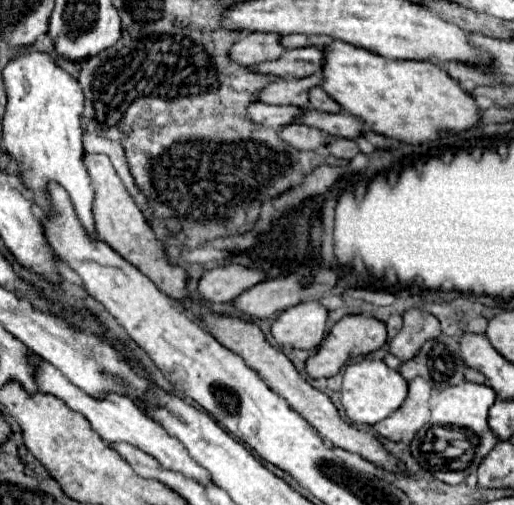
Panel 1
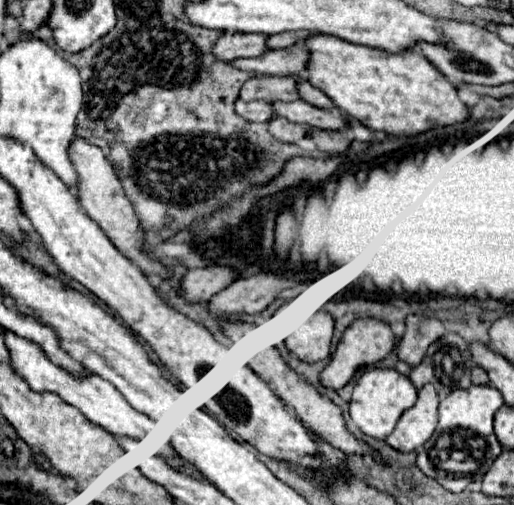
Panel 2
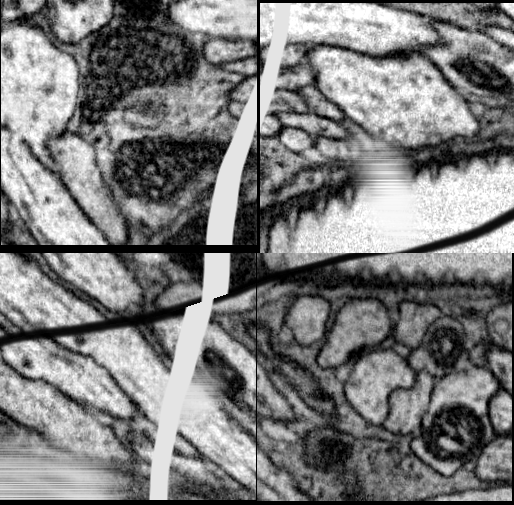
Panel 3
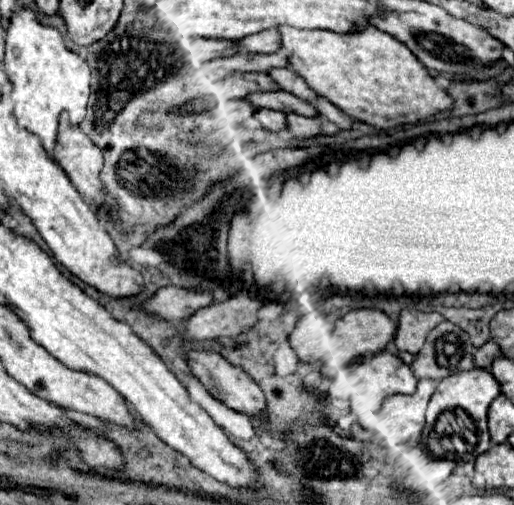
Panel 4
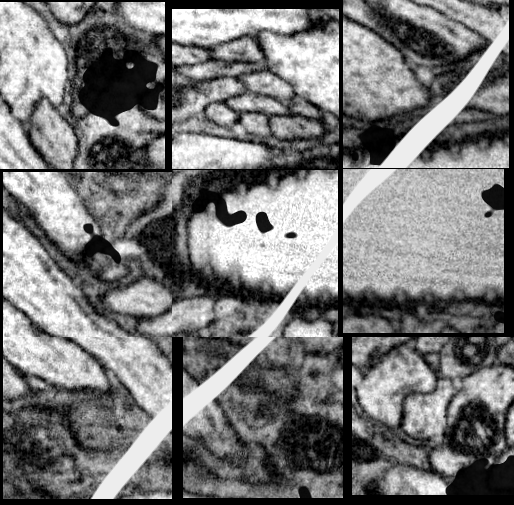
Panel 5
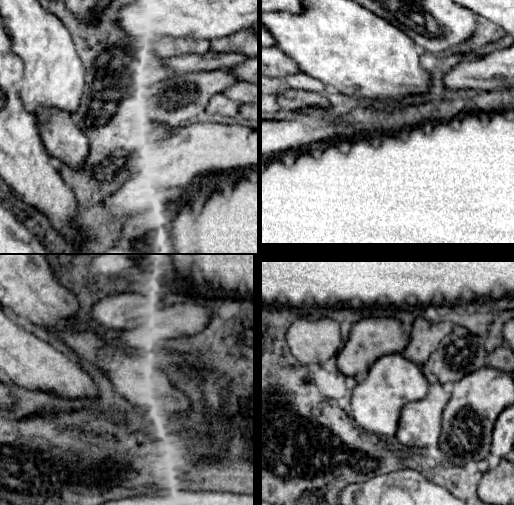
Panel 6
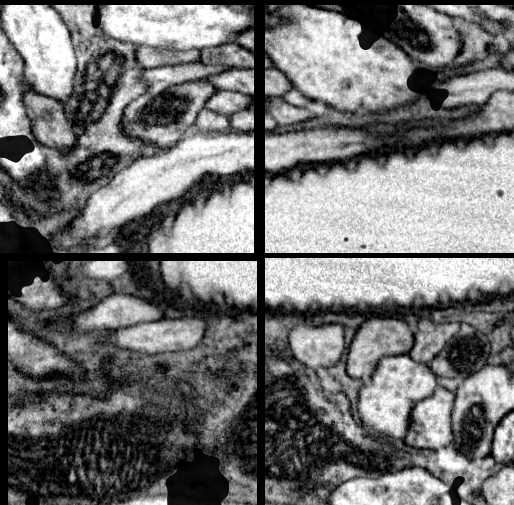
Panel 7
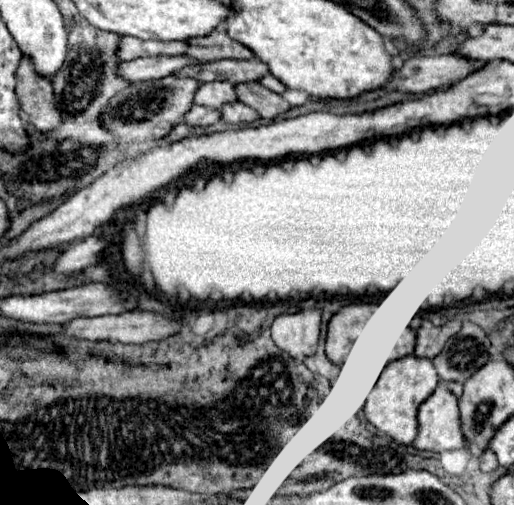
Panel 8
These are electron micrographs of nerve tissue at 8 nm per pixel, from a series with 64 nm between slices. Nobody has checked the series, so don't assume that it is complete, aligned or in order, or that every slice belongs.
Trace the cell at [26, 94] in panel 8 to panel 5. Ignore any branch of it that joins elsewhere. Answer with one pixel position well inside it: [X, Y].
[57, 143]

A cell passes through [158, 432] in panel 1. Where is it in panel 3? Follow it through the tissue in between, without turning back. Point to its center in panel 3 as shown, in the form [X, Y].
[34, 356]

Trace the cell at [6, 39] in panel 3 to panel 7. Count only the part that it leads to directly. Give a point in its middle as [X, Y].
[36, 32]

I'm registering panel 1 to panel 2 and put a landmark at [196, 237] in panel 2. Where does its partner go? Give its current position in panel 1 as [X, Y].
[201, 243]

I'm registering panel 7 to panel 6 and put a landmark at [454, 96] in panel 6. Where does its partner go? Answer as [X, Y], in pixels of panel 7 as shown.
[458, 117]

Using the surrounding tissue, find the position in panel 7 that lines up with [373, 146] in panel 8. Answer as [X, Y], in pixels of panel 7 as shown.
[388, 157]

